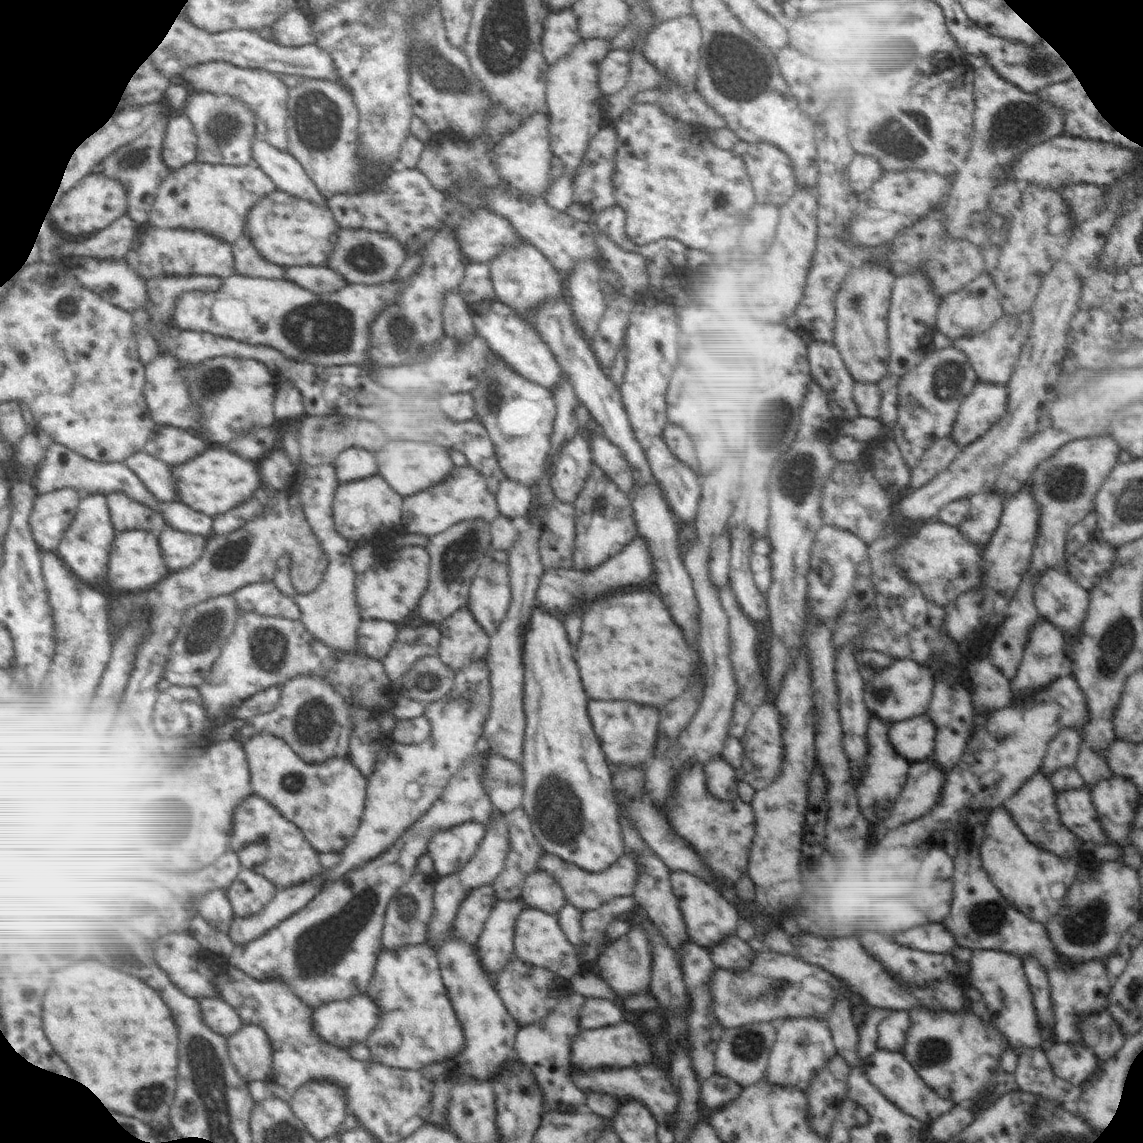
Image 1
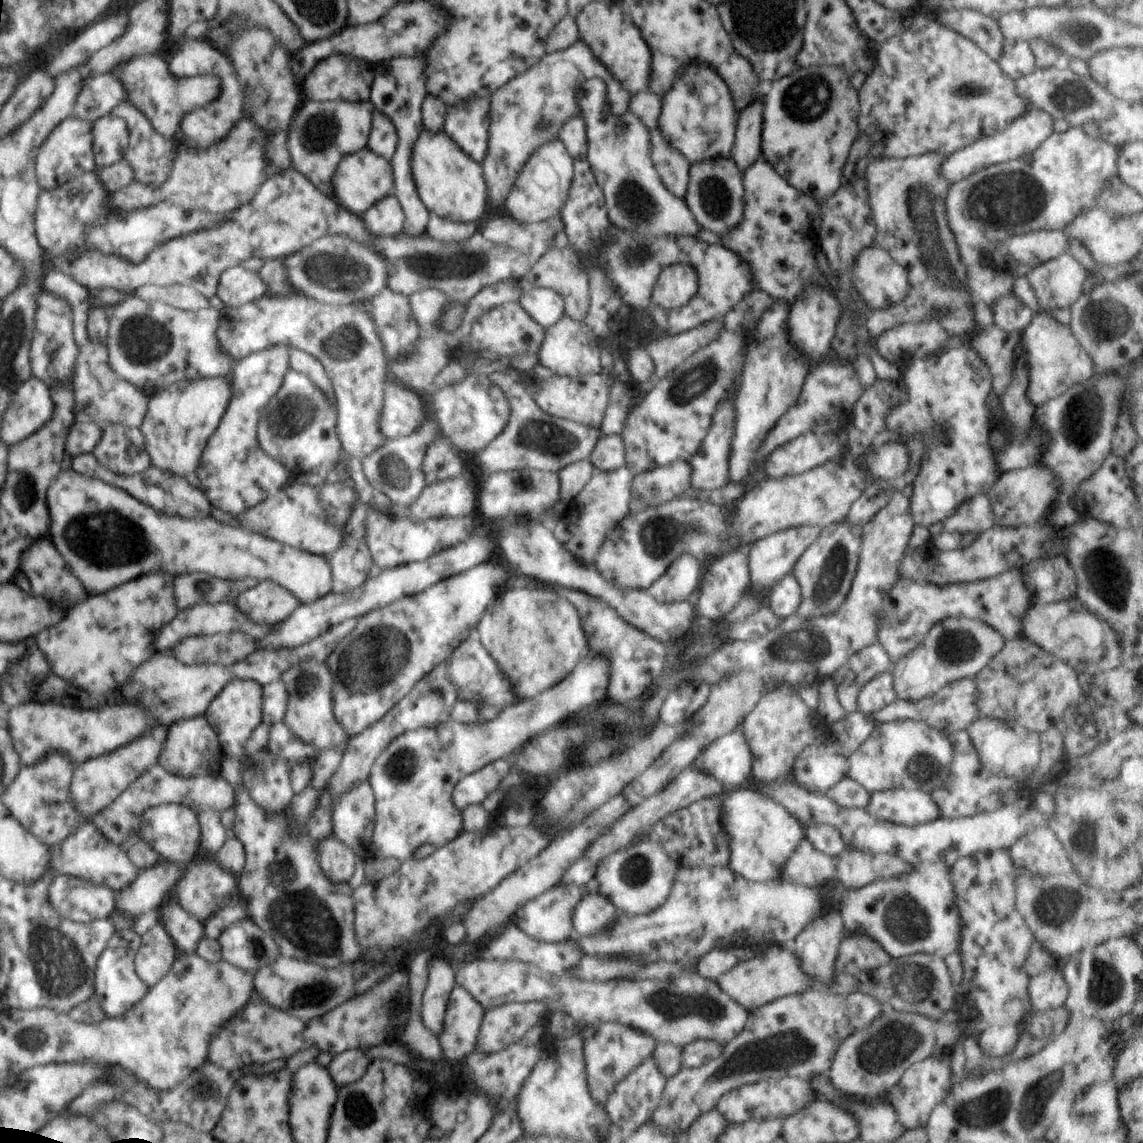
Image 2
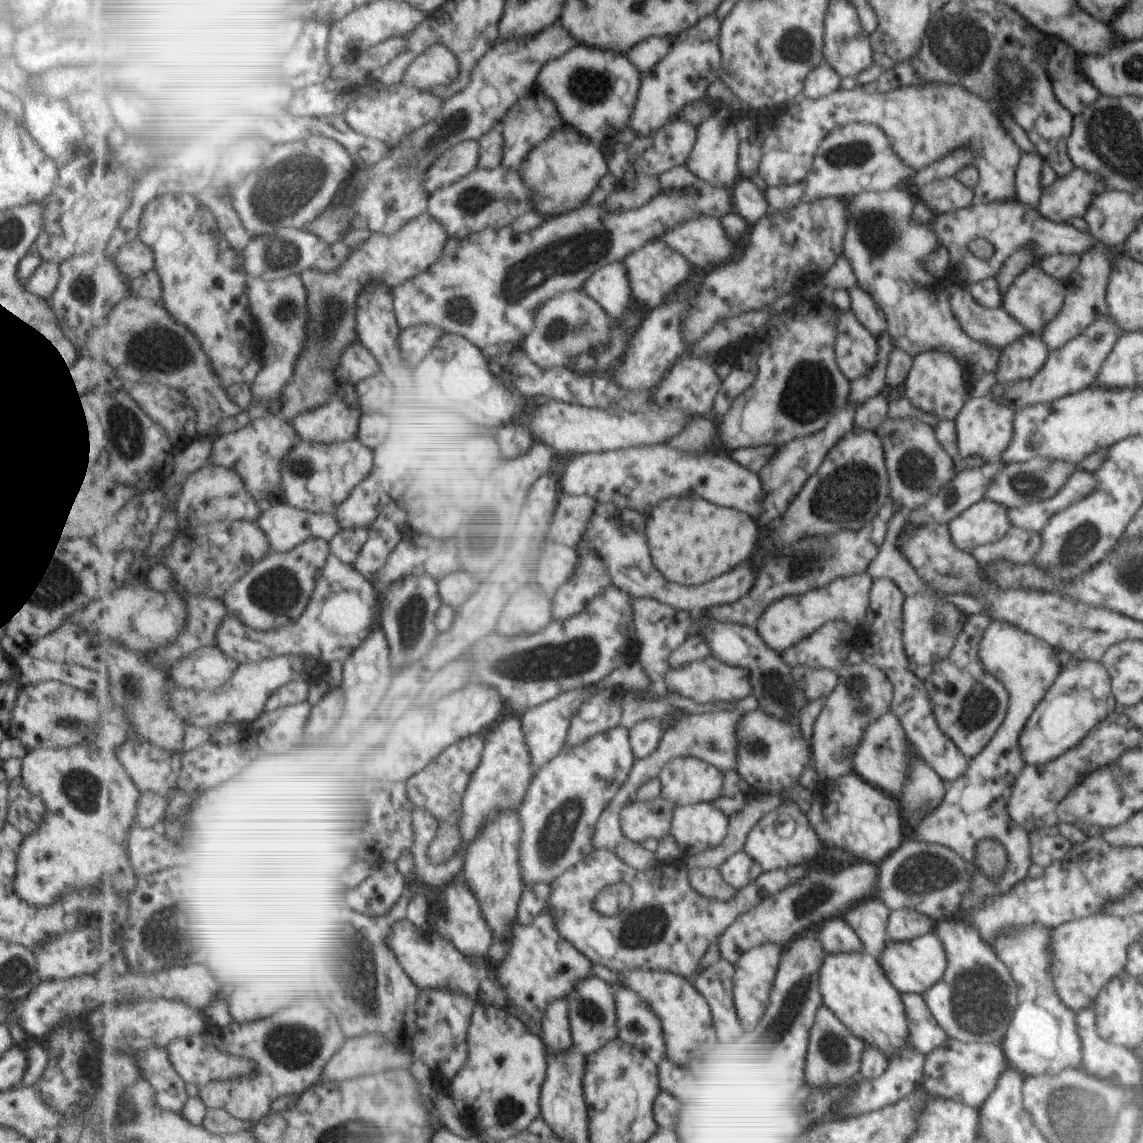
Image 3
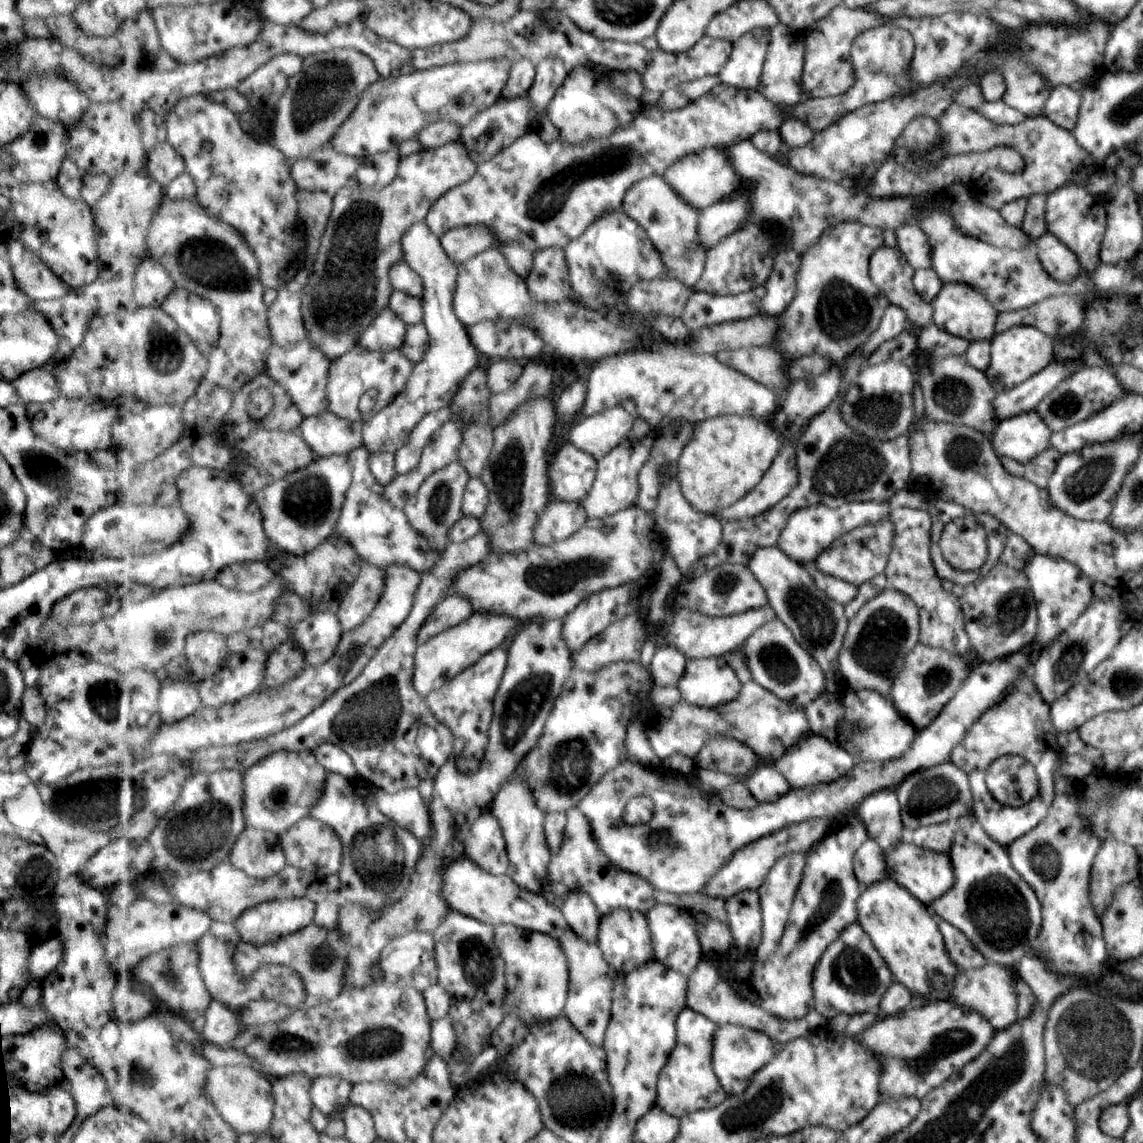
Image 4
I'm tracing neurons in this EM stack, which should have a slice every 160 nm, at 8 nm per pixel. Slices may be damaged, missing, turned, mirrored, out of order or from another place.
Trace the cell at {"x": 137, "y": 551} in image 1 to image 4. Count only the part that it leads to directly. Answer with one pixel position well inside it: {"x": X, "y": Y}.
{"x": 926, "y": 874}

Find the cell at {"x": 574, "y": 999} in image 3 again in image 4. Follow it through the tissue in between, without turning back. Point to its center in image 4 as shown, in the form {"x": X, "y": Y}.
{"x": 625, "y": 935}

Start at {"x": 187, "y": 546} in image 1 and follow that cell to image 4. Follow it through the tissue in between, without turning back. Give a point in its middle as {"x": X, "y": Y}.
{"x": 939, "y": 838}

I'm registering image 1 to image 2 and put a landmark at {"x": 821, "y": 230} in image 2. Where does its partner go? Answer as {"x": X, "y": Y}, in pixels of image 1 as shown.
{"x": 431, "y": 193}

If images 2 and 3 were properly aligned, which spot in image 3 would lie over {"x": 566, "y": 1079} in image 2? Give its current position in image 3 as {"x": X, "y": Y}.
{"x": 597, "y": 105}

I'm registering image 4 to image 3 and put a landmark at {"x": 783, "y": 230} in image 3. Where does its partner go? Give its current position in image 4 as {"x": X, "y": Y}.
{"x": 813, "y": 146}

